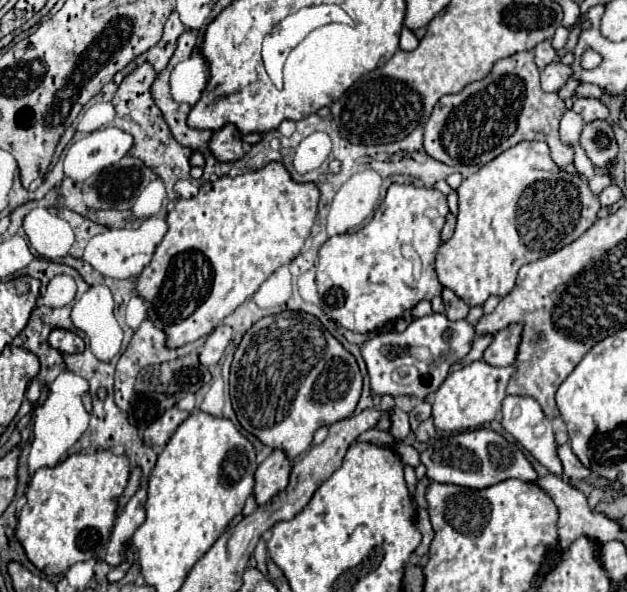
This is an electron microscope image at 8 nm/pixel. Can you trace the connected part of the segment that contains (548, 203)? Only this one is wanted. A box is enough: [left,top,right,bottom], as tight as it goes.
[437,140,601,306]

